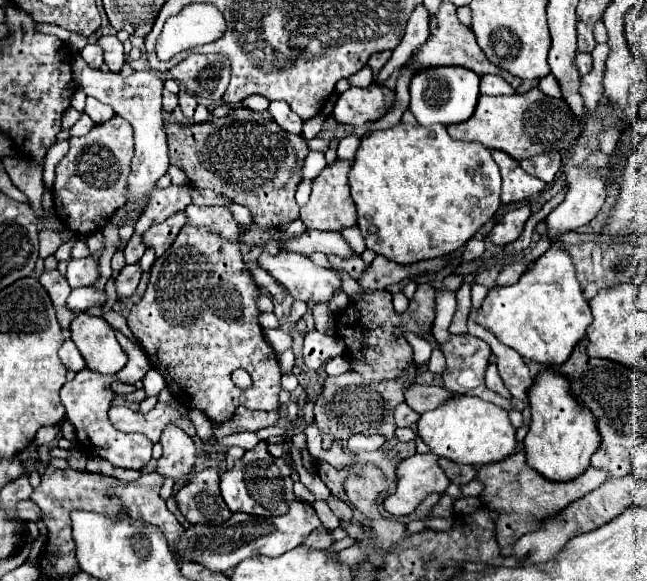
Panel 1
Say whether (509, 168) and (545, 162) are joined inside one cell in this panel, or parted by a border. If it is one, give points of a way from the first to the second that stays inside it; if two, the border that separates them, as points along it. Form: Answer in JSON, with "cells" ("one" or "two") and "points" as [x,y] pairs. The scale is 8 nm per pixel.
{"cells":"two","points":[[520,162],[520,167],[528,175],[534,175],[534,177],[542,179],[548,185]]}

